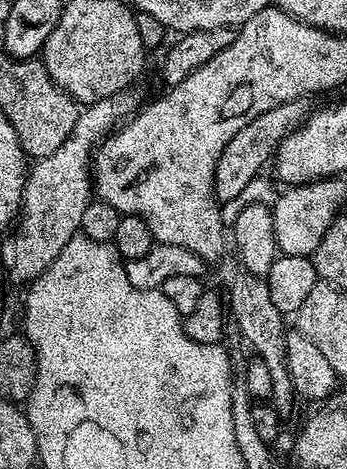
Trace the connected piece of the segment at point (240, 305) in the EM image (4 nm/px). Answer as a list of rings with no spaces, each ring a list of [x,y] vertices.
[[[240,273],[240,278],[235,278],[231,282],[231,298],[229,294],[229,314],[239,325],[239,330],[243,333],[243,338],[251,342],[255,349],[254,353],[265,360],[265,365],[273,379],[273,392],[270,401],[273,403],[280,415],[287,416],[291,410],[291,405],[297,401],[297,393],[294,384],[291,383],[289,364],[286,362],[286,338],[289,326],[283,322],[285,316],[269,297],[269,284],[266,278],[258,278],[252,274]]]

